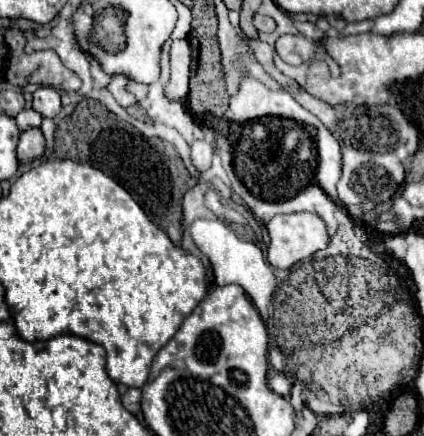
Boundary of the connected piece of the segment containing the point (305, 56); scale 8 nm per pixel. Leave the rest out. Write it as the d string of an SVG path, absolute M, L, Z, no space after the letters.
M283 35L277 39L275 49L285 63L301 65L301 63L311 61L311 57L315 53L315 43L307 41L305 37L299 37L299 35Z

